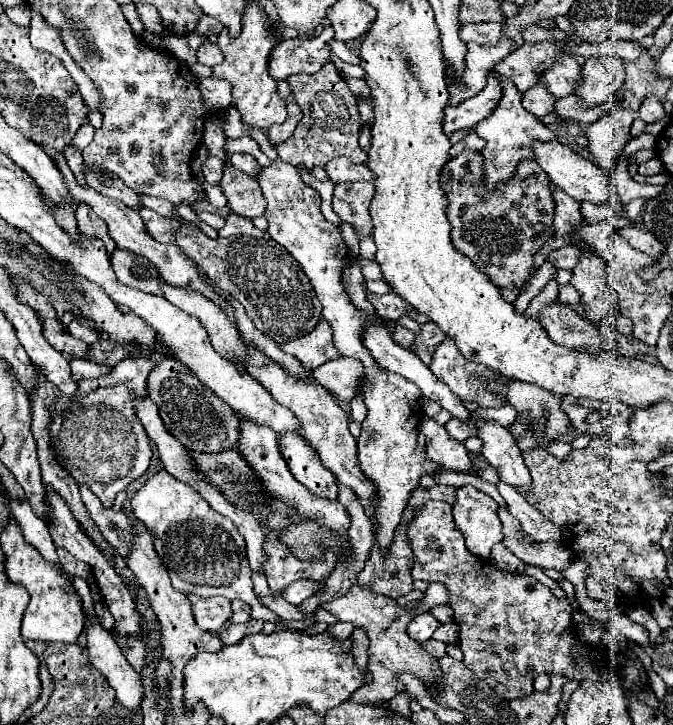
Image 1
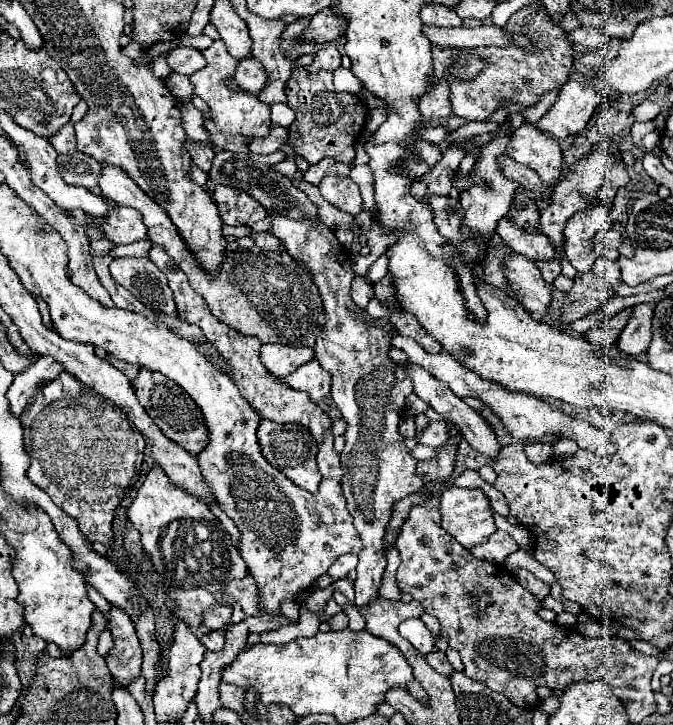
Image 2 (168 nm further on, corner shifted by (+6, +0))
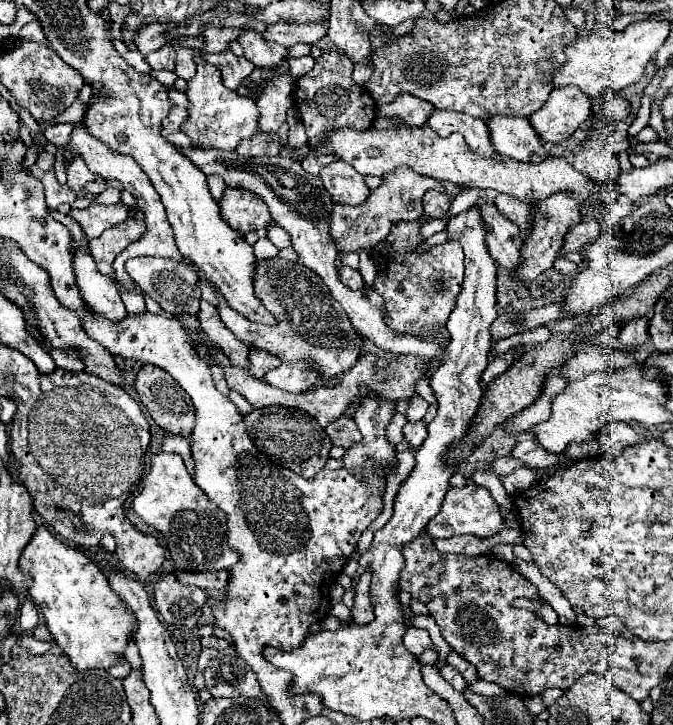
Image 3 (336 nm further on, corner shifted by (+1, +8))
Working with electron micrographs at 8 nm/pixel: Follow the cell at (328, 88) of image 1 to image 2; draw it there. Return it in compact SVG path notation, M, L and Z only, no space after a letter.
M323 46L315 52L311 66L293 68L285 92L289 94L289 108L295 112L295 122L289 128L289 142L309 164L321 158L333 158L351 164L355 158L355 140L365 128L367 108L355 94L335 92L333 72L341 66L341 54L335 46Z

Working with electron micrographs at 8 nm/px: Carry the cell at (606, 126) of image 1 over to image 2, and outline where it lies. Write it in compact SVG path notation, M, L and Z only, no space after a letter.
M603 142L599 146L593 146L593 152L587 156L587 158L581 158L579 162L573 164L573 174L569 174L563 182L559 182L547 202L547 206L541 208L539 212L539 228L541 232L551 240L553 248L555 248L555 258L553 260L547 260L547 262L535 262L535 266L539 268L541 272L541 278L545 280L545 284L553 284L553 280L561 274L561 256L563 256L563 244L565 244L565 236L563 236L563 228L565 228L565 222L577 212L577 210L583 210L585 204L589 200L595 198L597 190L603 186L605 182L605 176L609 174L611 166L615 164L613 156L609 156L609 152L601 152L601 150L609 150L609 144Z

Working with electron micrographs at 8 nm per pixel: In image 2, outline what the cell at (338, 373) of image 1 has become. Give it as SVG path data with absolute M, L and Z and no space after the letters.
M309 360L307 364L303 364L299 370L289 374L287 378L281 378L281 382L293 390L309 394L313 402L321 402L331 390L329 372L323 370L317 360Z

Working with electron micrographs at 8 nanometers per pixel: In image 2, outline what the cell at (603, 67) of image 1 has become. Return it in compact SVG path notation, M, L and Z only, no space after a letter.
M575 74L567 84L563 84L557 102L535 126L541 132L551 134L551 138L563 140L567 136L579 134L601 102L601 94L589 86L589 76Z

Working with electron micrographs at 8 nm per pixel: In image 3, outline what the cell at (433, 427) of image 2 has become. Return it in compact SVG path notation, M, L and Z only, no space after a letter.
M418 420L418 422L408 422L404 426L404 440L408 440L410 446L422 446L422 442L426 440L426 430L428 430L428 424L424 420Z

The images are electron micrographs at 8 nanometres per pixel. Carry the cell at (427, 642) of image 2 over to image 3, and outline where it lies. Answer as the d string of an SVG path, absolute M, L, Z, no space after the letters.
M408 628L406 634L404 634L404 646L410 650L410 654L414 656L420 656L426 648L432 648L432 640L428 636L426 630L420 630L420 628Z

